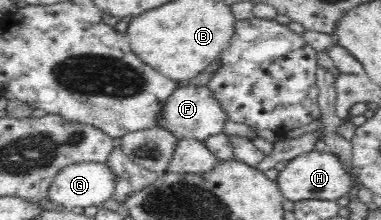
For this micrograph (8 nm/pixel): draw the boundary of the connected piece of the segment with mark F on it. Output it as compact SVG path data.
M208 86L180 87L166 99L162 111L158 113L158 126L166 128L178 139L194 138L203 141L207 137L222 133L228 121L228 114L222 104L216 100Z

